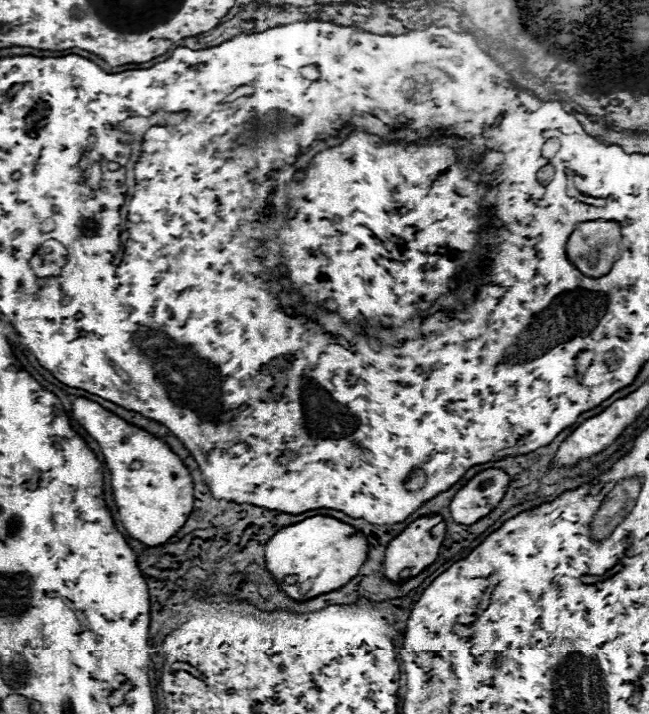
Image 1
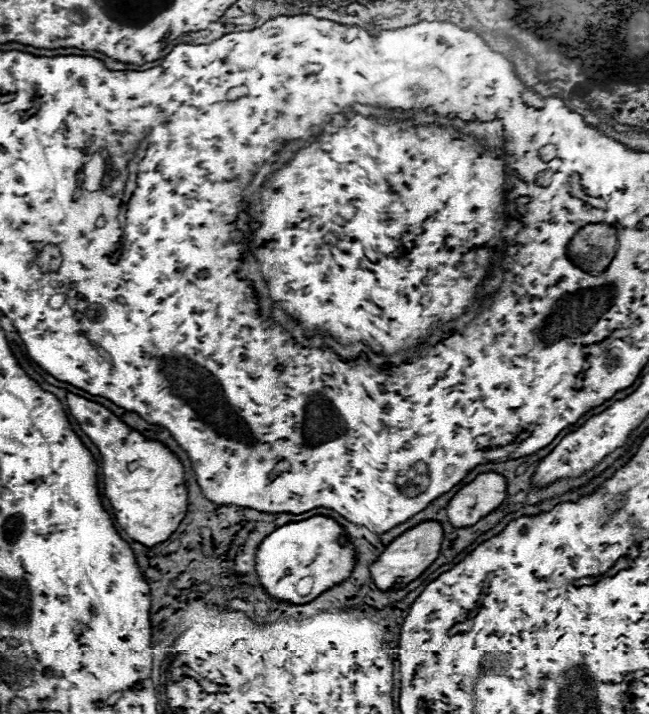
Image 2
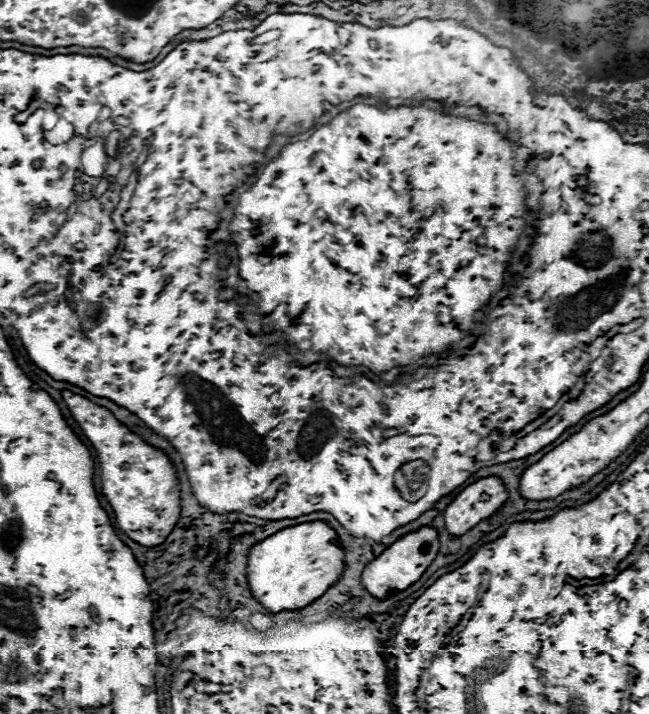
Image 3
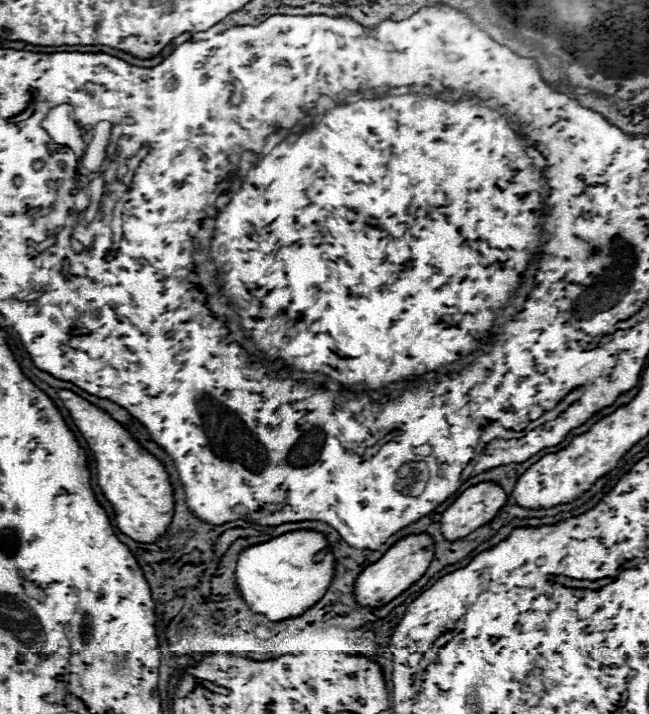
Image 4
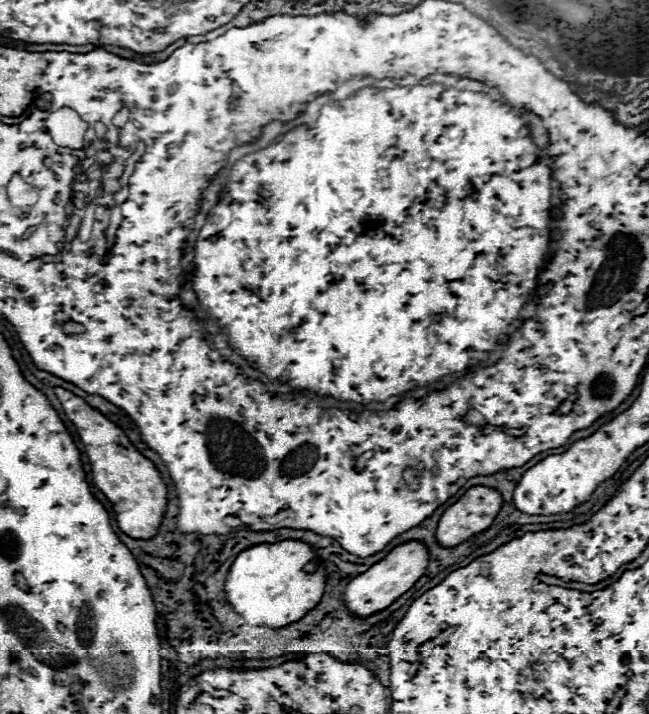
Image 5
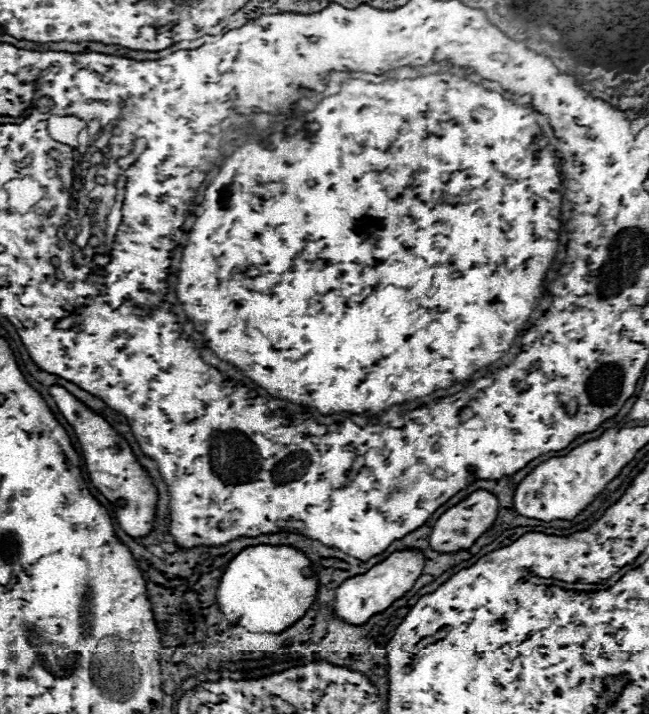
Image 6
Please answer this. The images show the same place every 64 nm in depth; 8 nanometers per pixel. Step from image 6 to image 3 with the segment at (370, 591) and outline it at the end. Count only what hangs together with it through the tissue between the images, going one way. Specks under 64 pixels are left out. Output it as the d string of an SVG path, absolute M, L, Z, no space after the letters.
M424 526L416 532L410 532L408 536L402 536L400 540L396 540L396 544L392 544L388 550L384 550L376 560L366 564L366 568L362 572L362 588L378 600L394 596L400 590L406 590L426 572L426 568L436 558L438 548L440 548L440 544L438 544L438 534L434 528Z

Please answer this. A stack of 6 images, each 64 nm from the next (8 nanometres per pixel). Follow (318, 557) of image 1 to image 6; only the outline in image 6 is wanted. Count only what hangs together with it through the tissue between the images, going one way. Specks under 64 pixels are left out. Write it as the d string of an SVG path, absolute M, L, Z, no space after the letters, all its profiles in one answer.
M252 546L242 550L224 570L216 588L216 604L228 622L240 624L244 630L252 634L280 634L290 628L296 620L300 620L306 610L312 606L318 590L318 578L308 576L302 570L310 566L310 560L304 552L292 546Z

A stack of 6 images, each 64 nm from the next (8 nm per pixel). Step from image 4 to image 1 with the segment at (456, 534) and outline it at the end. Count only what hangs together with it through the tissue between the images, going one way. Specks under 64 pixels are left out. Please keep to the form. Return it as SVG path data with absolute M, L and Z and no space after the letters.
M488 468L476 474L450 502L450 514L456 524L474 524L500 504L510 478L504 470Z

